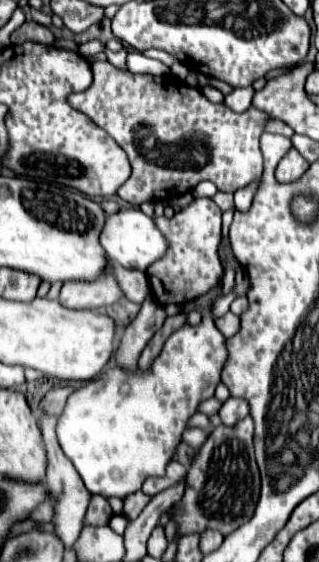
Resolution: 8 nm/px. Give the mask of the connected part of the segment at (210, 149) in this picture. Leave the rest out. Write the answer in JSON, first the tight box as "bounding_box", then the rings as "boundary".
{"bounding_box":[67,61,271,205],"boundary":[[[95,61],[91,65],[93,82],[81,93],[71,93],[67,103],[93,119],[103,131],[107,131],[117,145],[127,153],[131,163],[129,179],[119,187],[117,195],[131,203],[141,205],[143,201],[169,199],[191,191],[201,181],[213,181],[219,191],[237,191],[257,181],[263,173],[263,157],[259,151],[259,137],[271,119],[265,111],[249,107],[243,113],[235,113],[225,103],[211,103],[199,87],[191,87],[173,75],[133,75],[117,69],[109,61]]]}

